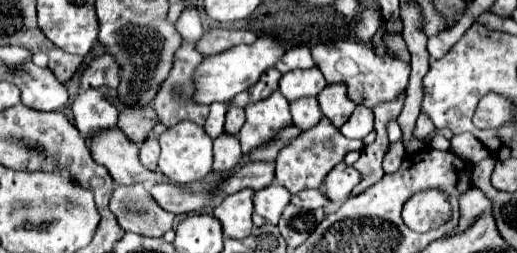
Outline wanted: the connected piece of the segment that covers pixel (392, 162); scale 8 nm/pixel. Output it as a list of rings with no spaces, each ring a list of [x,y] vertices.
[[[401,138],[399,141],[395,141],[395,143],[389,145],[389,151],[387,151],[385,159],[383,159],[383,171],[385,173],[397,171],[399,165],[401,165],[401,161],[403,161],[403,157],[405,157],[405,147],[403,147],[403,139]]]

